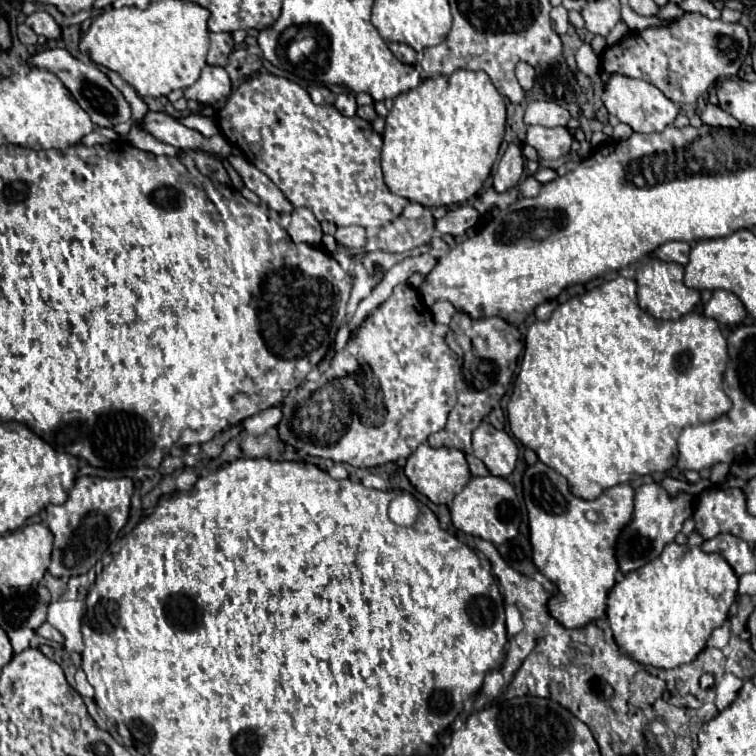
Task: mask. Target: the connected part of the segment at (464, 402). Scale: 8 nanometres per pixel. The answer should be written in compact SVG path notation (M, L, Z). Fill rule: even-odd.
M456 313L452 323L450 323L450 333L448 333L448 345L452 347L452 351L456 351L460 355L460 373L462 379L458 385L458 403L452 409L452 413L448 415L448 423L442 431L434 433L428 443L432 447L454 447L460 449L464 453L472 453L472 445L470 445L470 435L472 431L480 425L480 421L490 413L490 395L492 401L500 399L506 393L506 387L512 381L518 357L524 349L522 343L522 335L516 327L508 325L504 319L500 317L490 317L490 319L472 319L466 313ZM466 335L470 339L470 343L474 345L474 353L466 355L462 351L462 347L456 343L456 337Z

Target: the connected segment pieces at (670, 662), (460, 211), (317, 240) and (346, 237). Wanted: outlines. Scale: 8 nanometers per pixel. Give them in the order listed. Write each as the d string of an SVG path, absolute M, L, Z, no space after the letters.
M670 543L664 547L658 559L646 563L636 571L626 573L624 579L612 587L606 601L606 615L610 619L614 639L624 655L642 665L674 669L692 663L698 657L698 653L706 647L710 633L726 621L730 605L736 599L736 591L738 575L726 563L726 559L722 559L722 555L704 553L700 547Z
M458 205L450 209L442 219L436 221L436 231L438 233L450 233L450 235L464 235L466 229L470 229L478 223L480 215L472 205Z
M300 207L292 213L292 221L286 231L294 243L308 243L312 247L320 247L322 243L320 223L314 219L312 211L306 207Z
M358 225L350 227L338 227L336 231L336 241L348 249L362 249L366 245L366 231Z

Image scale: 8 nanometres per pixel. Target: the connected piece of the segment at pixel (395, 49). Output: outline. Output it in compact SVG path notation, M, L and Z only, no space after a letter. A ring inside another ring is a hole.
M390 43L388 47L390 47L390 51L394 53L394 57L396 57L398 61L402 61L402 63L406 63L406 65L418 65L418 61L416 61L416 51L414 51L412 47L402 45L402 43Z

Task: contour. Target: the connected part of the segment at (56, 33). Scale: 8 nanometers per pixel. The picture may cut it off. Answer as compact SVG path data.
M32 13L26 17L26 25L32 27L38 35L44 35L48 39L58 39L62 33L60 25L54 21L50 13Z

